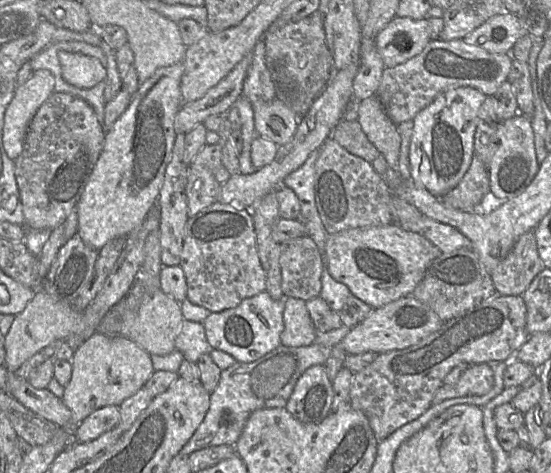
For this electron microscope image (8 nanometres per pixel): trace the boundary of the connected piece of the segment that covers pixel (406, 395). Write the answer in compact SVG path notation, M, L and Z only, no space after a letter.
M495 295L491 299L443 321L436 331L405 349L378 353L372 363L353 374L349 402L355 410L366 416L379 443L395 430L420 417L431 406L431 400L435 392L443 385L445 376L457 365L513 359L515 353L529 339L526 321L527 308L522 296Z

